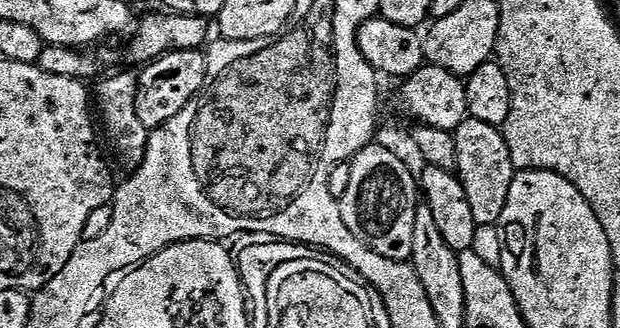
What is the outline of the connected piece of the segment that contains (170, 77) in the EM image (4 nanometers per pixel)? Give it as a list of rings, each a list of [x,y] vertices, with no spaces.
[[[169,50],[156,61],[147,63],[143,67],[144,71],[139,71],[138,92],[136,93],[136,108],[138,120],[149,132],[164,126],[186,104],[194,101],[196,94],[204,86],[204,77],[208,67],[205,55],[200,50]]]

